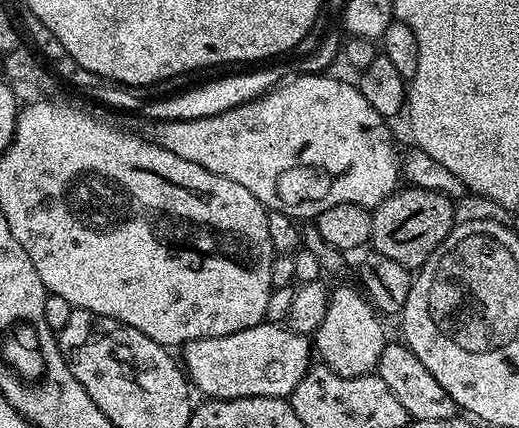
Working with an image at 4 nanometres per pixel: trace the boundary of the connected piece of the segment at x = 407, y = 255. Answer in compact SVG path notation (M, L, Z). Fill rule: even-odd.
M406 188L393 192L372 210L372 237L369 243L376 254L390 257L410 271L415 271L449 236L457 221L456 206L449 196L438 191Z

